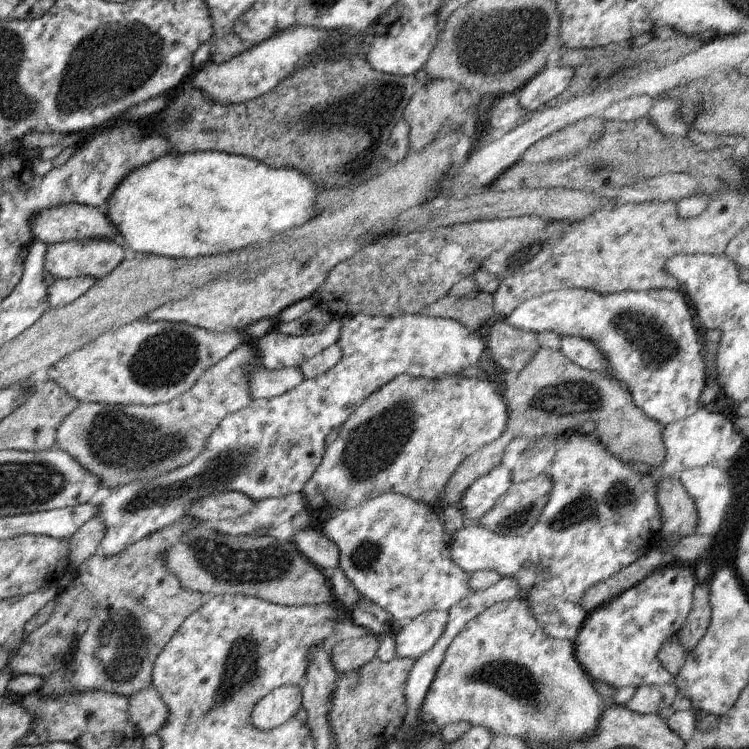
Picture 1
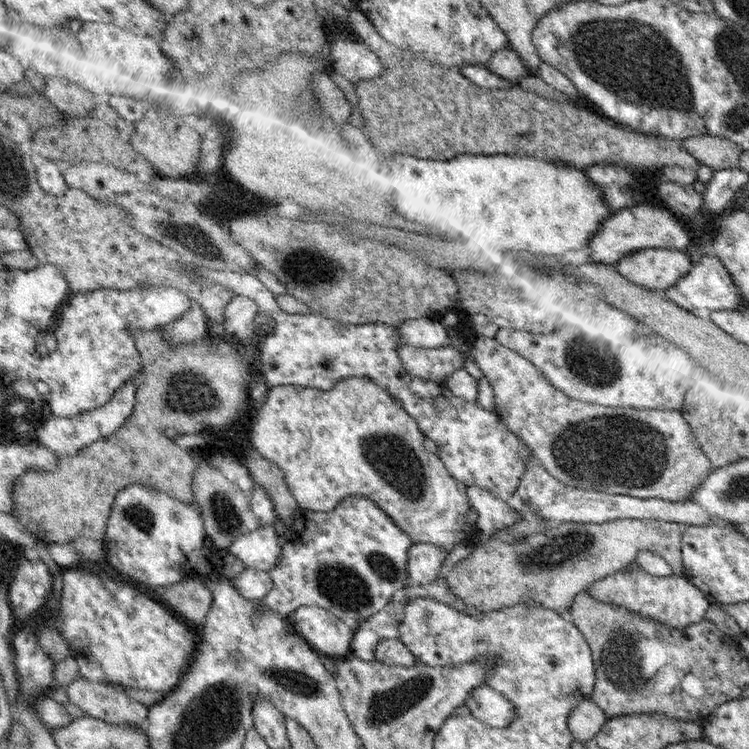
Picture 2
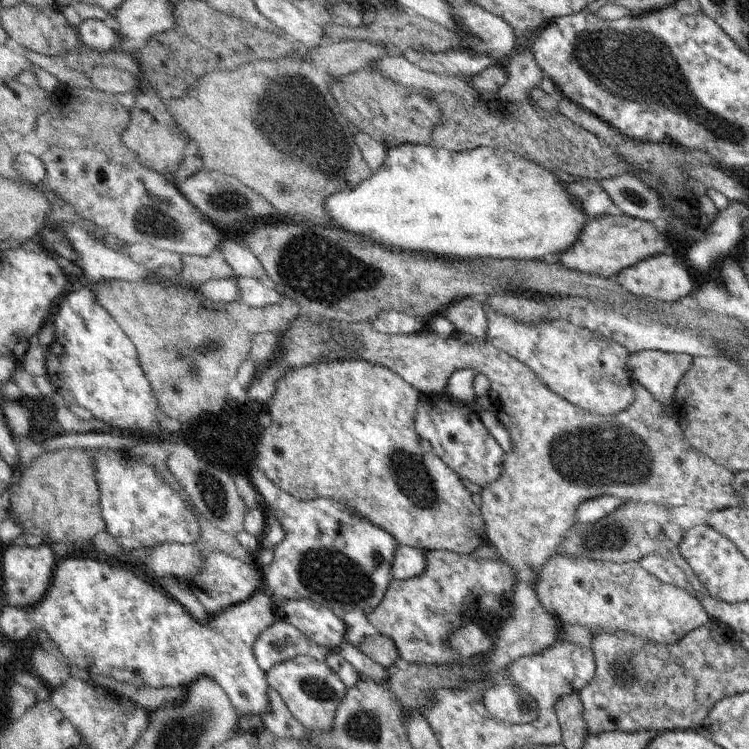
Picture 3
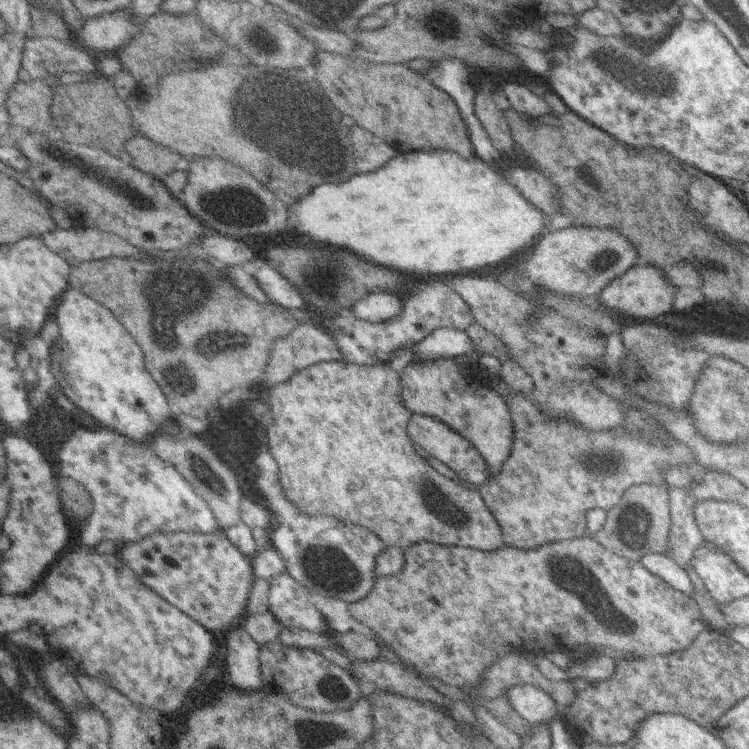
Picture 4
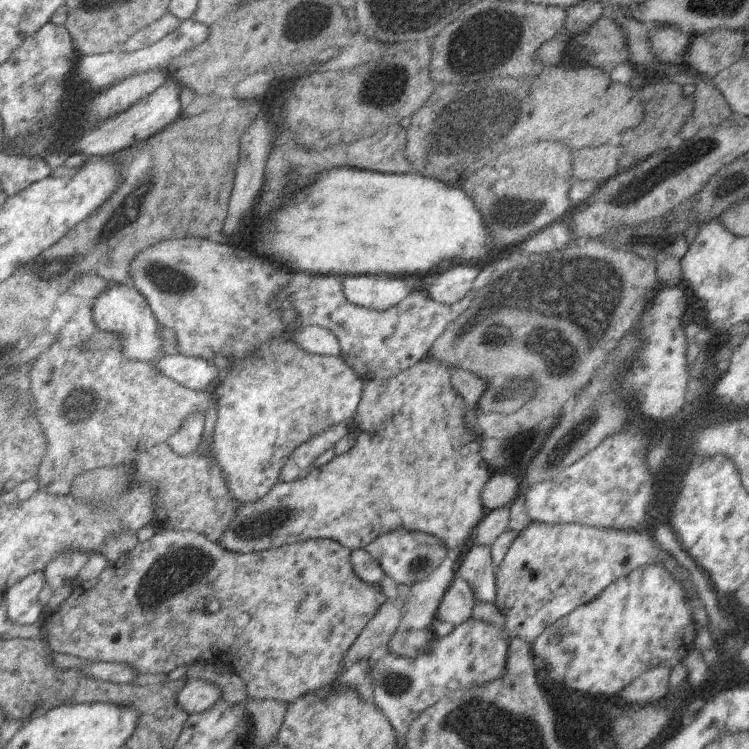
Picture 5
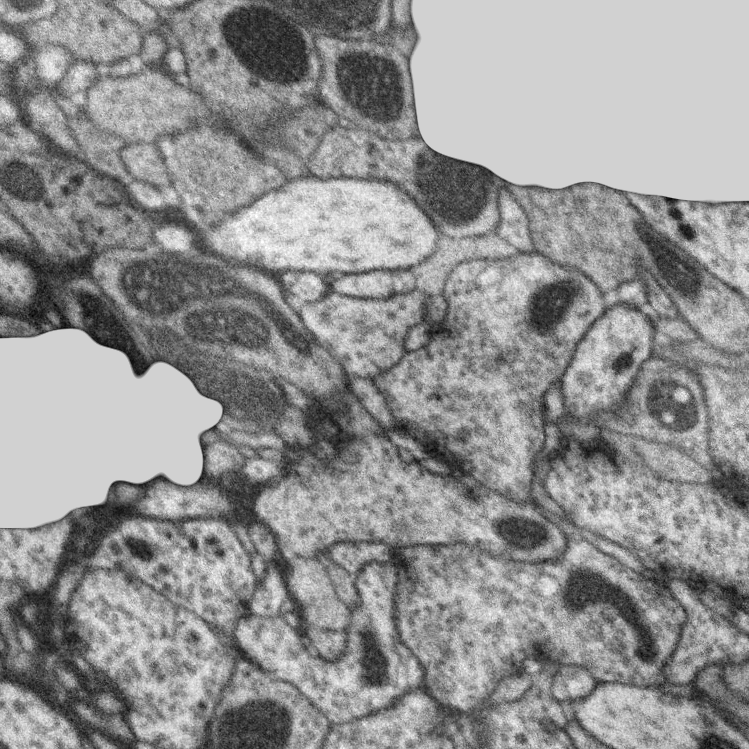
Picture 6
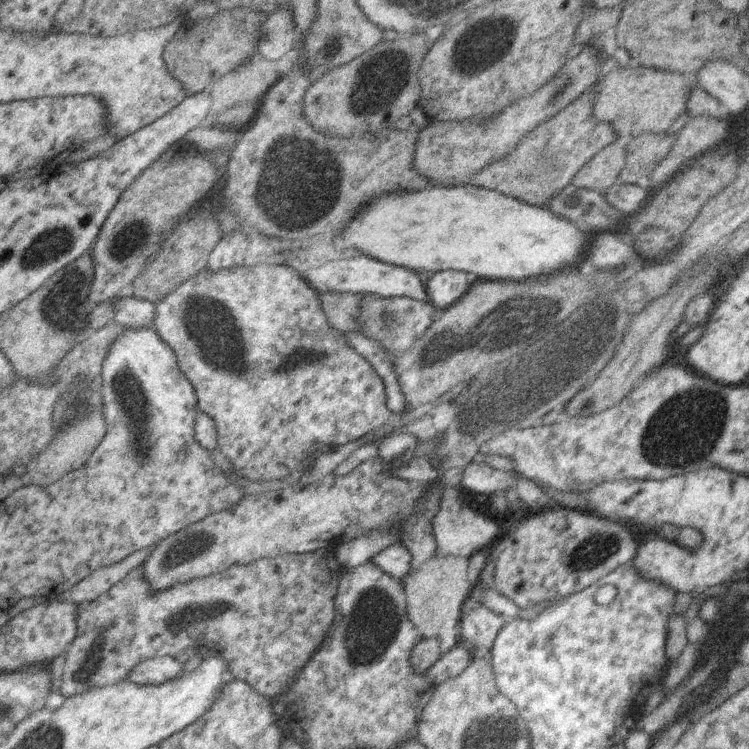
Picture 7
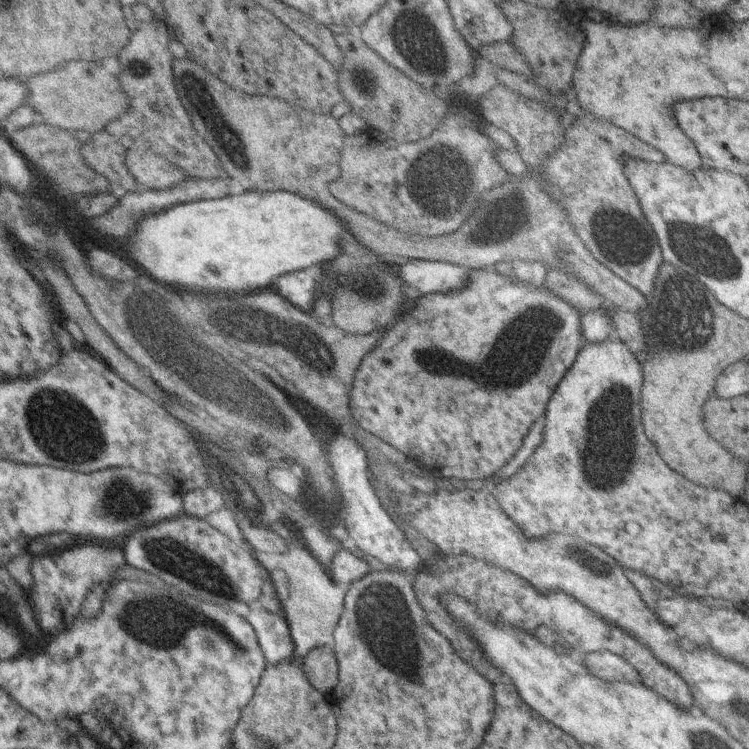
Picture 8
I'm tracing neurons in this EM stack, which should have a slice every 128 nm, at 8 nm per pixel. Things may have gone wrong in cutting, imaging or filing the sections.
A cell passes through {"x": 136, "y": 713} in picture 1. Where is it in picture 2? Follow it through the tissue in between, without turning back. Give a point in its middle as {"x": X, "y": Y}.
{"x": 586, "y": 719}

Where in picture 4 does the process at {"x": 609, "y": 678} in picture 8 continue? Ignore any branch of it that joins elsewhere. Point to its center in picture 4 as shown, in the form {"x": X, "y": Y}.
{"x": 533, "y": 705}

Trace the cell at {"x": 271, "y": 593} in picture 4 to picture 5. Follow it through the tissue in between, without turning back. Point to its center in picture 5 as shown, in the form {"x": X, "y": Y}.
{"x": 458, "y": 605}

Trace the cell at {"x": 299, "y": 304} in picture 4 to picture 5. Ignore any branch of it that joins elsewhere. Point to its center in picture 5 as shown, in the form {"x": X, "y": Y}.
{"x": 450, "y": 287}

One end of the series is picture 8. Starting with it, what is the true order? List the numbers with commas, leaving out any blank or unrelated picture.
8, 7, 6, 5, 4, 3, 2, 1

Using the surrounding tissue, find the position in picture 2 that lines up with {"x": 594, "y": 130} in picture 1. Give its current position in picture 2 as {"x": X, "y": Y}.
{"x": 159, "y": 133}

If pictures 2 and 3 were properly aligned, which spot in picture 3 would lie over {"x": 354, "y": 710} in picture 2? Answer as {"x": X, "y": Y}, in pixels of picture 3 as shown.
{"x": 349, "y": 707}

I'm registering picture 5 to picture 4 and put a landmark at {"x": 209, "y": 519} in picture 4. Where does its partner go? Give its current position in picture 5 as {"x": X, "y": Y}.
{"x": 539, "y": 519}

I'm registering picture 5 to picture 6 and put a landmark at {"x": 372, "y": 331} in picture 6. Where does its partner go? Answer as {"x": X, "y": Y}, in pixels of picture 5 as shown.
{"x": 376, "y": 331}

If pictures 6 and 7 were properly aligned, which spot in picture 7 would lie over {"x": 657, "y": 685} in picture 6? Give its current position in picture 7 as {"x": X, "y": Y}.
{"x": 91, "y": 685}

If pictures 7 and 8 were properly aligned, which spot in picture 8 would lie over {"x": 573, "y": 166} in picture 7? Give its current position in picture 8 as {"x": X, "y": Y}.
{"x": 175, "y": 166}

